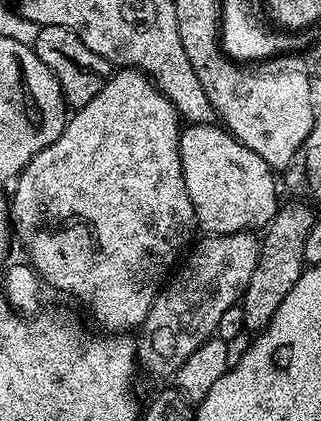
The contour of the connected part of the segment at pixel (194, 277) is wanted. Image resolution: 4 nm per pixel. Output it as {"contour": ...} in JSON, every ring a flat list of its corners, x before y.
{"contour":[[241,231,231,235,210,233,205,238,194,252,191,250,185,256,186,264,184,259,181,266,173,272,169,282,158,292,158,296,152,301,152,309,148,309,148,317,141,325,142,337,140,335,136,341,139,364,144,371,147,370,156,377,173,376,184,361,217,332,220,316,235,307,246,291,248,281,252,281,252,269,256,269,260,246,259,236,254,231]]}

